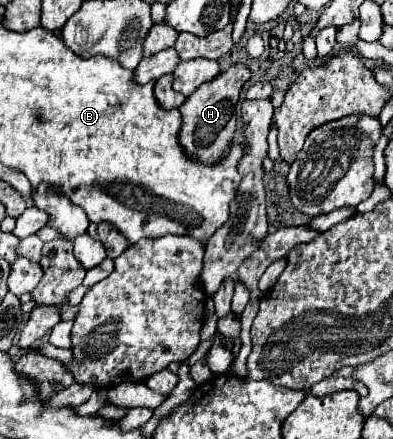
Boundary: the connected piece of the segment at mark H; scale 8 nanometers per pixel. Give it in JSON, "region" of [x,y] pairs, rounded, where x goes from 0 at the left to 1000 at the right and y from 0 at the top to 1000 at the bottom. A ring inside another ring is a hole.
{"region":[[[595,144],[580,162],[550,171],[524,194],[509,194],[463,239],[463,294],[458,326],[494,362],[519,371],[545,371],[565,349],[580,344],[595,298],[601,298],[601,235],[611,221],[616,194],[636,180],[636,157],[621,144]]]}

